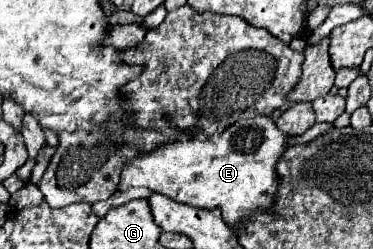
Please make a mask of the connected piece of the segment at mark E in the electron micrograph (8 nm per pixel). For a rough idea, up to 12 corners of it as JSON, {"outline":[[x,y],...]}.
{"outline":[[270,116],[214,142],[180,136],[126,160],[118,190],[146,186],[222,208],[238,230],[266,210],[286,150]]}

